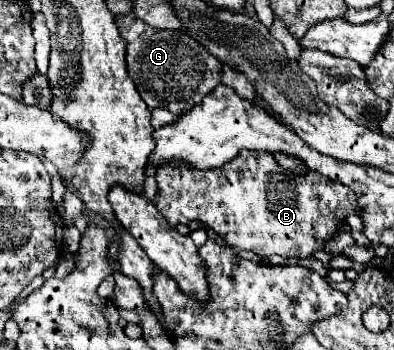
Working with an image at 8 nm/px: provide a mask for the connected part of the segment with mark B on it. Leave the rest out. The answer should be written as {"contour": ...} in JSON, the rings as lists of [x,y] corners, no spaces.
{"contour":[[[240,151],[240,153],[238,153],[232,161],[228,161],[226,165],[216,167],[216,169],[204,169],[204,171],[194,169],[192,165],[186,165],[186,163],[182,163],[182,161],[170,161],[170,163],[166,163],[166,165],[158,167],[156,179],[158,179],[158,193],[156,193],[154,205],[158,207],[158,211],[162,213],[162,217],[164,217],[172,227],[176,227],[176,225],[180,225],[180,223],[182,223],[182,225],[188,225],[188,223],[192,223],[192,221],[206,223],[206,225],[208,225],[212,231],[216,231],[230,247],[238,247],[240,251],[252,251],[252,253],[256,253],[256,255],[260,255],[260,257],[282,255],[282,257],[292,257],[292,259],[310,259],[312,253],[318,251],[318,249],[322,249],[324,243],[326,243],[326,239],[332,237],[332,235],[340,229],[340,225],[344,223],[346,215],[348,215],[348,213],[356,213],[356,207],[358,207],[358,205],[356,205],[354,191],[352,191],[350,187],[346,187],[346,185],[342,185],[342,183],[338,183],[338,181],[330,181],[330,179],[326,179],[326,177],[322,177],[320,173],[314,173],[314,171],[308,171],[306,177],[294,177],[292,173],[286,173],[286,171],[274,161],[274,157],[272,157],[270,153],[262,153],[262,151]]]}

